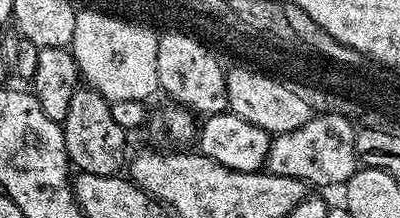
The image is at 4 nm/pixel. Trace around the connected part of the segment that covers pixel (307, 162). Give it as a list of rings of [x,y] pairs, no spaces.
[[[314,114],[307,125],[299,125],[299,129],[291,129],[270,138],[265,167],[273,175],[302,179],[306,185],[343,185],[359,169],[359,160],[355,153],[357,133],[358,128],[353,127],[352,121],[345,115]]]

